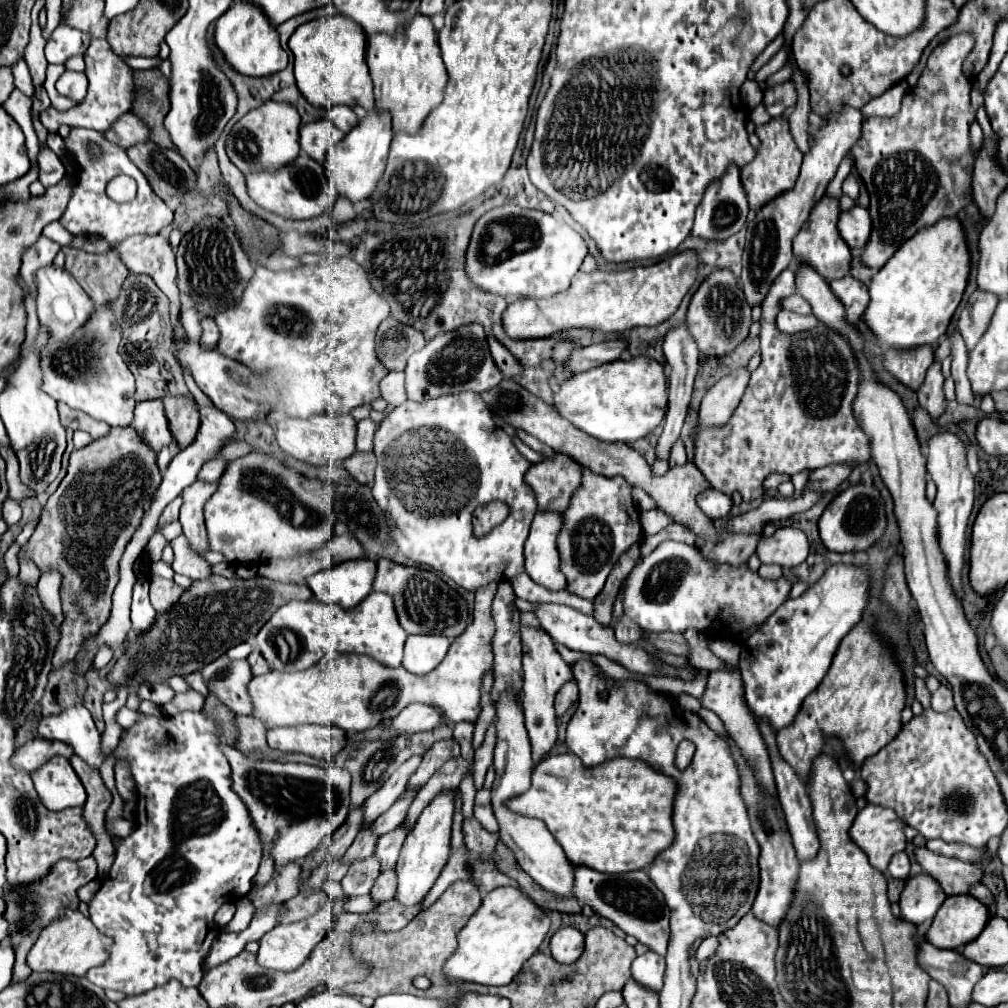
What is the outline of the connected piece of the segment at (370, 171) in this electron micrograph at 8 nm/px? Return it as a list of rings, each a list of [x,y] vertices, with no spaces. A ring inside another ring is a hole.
[[[369,111],[369,115],[365,119],[361,119],[359,125],[341,139],[341,143],[337,143],[335,157],[327,157],[325,171],[327,171],[329,185],[335,187],[337,193],[341,197],[349,199],[351,203],[367,199],[373,193],[373,187],[377,187],[377,183],[385,171],[391,139],[393,139],[391,117],[387,113],[377,115],[375,111]]]

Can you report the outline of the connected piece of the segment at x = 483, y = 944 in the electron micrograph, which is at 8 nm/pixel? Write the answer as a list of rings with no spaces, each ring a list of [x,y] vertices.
[[[497,887],[497,889],[489,891],[483,897],[483,903],[477,909],[477,913],[469,919],[465,929],[459,931],[459,935],[457,935],[459,947],[445,963],[447,979],[449,981],[455,981],[455,979],[473,981],[473,983],[481,983],[481,985],[507,985],[507,983],[511,983],[513,977],[523,967],[523,963],[539,949],[541,941],[545,939],[545,935],[549,931],[549,925],[551,925],[549,913],[543,911],[541,907],[537,907],[521,889]]]

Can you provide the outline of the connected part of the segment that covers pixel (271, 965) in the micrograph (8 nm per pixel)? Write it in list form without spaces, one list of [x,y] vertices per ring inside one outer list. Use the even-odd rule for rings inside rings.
[[[315,913],[295,923],[281,923],[259,941],[257,963],[267,969],[293,971],[309,957],[311,949],[325,937],[321,915]]]

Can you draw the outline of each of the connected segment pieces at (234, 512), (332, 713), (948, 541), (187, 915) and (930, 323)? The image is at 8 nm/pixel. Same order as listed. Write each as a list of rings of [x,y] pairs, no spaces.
[[[249,453],[231,461],[225,473],[219,479],[217,491],[205,503],[205,525],[207,525],[207,541],[211,551],[221,553],[227,563],[257,563],[261,565],[267,559],[293,559],[303,555],[305,551],[317,551],[325,541],[333,537],[335,527],[335,511],[333,511],[333,491],[331,483],[321,483],[321,479],[307,479],[299,471],[285,467],[277,457]]]
[[[497,583],[481,587],[475,591],[475,609],[473,623],[465,629],[465,635],[459,635],[445,659],[427,675],[413,675],[403,667],[391,669],[379,665],[367,655],[355,653],[329,653],[319,663],[305,671],[283,673],[267,671],[249,681],[249,695],[253,699],[253,715],[263,721],[267,729],[281,725],[301,725],[301,723],[319,723],[319,725],[337,725],[345,731],[365,731],[381,721],[389,721],[399,715],[409,703],[429,703],[437,707],[443,715],[441,723],[455,725],[459,721],[475,721],[479,717],[479,687],[485,671],[493,667],[493,615],[491,601],[495,595]]]
[[[945,431],[945,435],[935,435],[933,439],[929,439],[925,453],[927,453],[927,471],[933,483],[937,485],[937,497],[933,505],[939,513],[939,543],[947,559],[949,581],[957,597],[961,597],[963,595],[961,569],[963,569],[963,555],[965,555],[965,529],[973,509],[973,475],[967,467],[965,445],[961,443],[961,437],[953,435],[951,431]]]
[[[185,711],[185,713],[179,713],[175,717],[163,717],[163,719],[143,715],[139,719],[139,723],[135,723],[131,729],[123,731],[119,747],[112,751],[115,765],[123,760],[128,760],[128,763],[131,763],[133,777],[137,783],[138,803],[135,829],[131,831],[129,837],[121,839],[121,843],[115,847],[115,861],[113,861],[113,867],[109,871],[109,879],[103,883],[103,887],[99,889],[95,899],[89,903],[89,913],[91,913],[91,921],[95,923],[95,927],[101,933],[113,937],[113,945],[109,949],[109,953],[111,953],[109,959],[103,965],[89,969],[89,973],[85,975],[91,983],[95,983],[103,989],[115,989],[115,991],[121,991],[125,995],[139,995],[139,993],[145,993],[153,987],[165,985],[169,979],[177,979],[185,987],[197,987],[201,977],[203,977],[205,955],[209,953],[209,947],[219,933],[219,927],[213,921],[215,911],[223,903],[231,901],[231,897],[247,895],[253,887],[251,881],[253,881],[257,867],[259,867],[259,861],[261,861],[261,839],[257,835],[257,829],[253,827],[253,821],[249,819],[249,811],[245,811],[245,803],[241,803],[241,797],[229,787],[229,763],[223,757],[223,753],[217,749],[217,743],[219,743],[219,739],[217,739],[215,721],[201,711],[199,713]]]
[[[941,219],[933,223],[933,227],[925,227],[925,231],[917,231],[917,235],[873,275],[869,285],[871,301],[863,319],[879,337],[879,345],[883,349],[933,345],[947,331],[961,303],[969,271],[971,255],[959,219]]]

